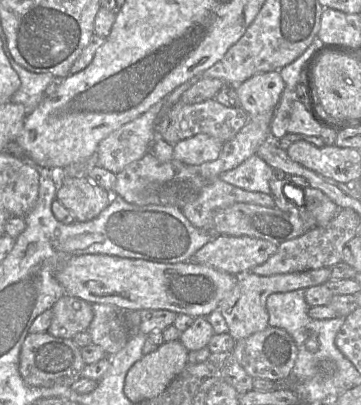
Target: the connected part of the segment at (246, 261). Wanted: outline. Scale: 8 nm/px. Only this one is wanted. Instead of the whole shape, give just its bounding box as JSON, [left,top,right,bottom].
[190,235,278,276]

